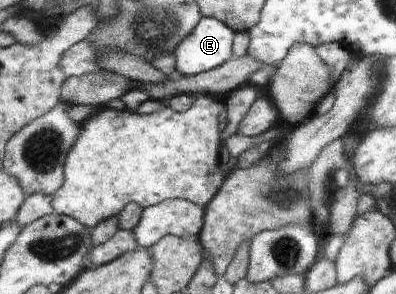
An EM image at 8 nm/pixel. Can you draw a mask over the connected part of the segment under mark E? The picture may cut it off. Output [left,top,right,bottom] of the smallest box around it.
[174,16,232,76]

